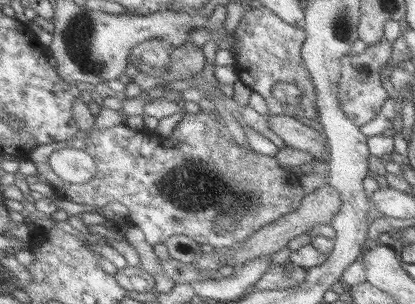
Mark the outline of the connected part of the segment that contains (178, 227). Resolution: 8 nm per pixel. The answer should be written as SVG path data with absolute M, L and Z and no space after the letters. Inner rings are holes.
M77 96L71 105L71 118L75 122L77 132L88 132L61 142L62 148L79 149L87 153L95 162L95 175L81 185L69 185L56 177L48 167L49 155L56 146L48 144L35 147L28 160L35 164L37 175L45 179L57 197L79 205L101 208L109 203L120 203L127 208L127 223L137 226L144 235L149 246L163 244L169 236L186 235L197 244L205 244L217 250L231 249L233 245L243 242L260 227L275 221L278 217L293 211L300 205L304 193L298 183L298 177L289 170L282 169L274 157L259 155L254 151L246 151L236 143L228 143L220 135L220 125L213 114L205 114L200 109L197 114L185 113L179 117L175 128L167 138L161 138L149 131L133 132L125 124L113 125L107 129L91 129L95 118ZM229 214L236 219L234 227L223 231L214 225L216 215Z

